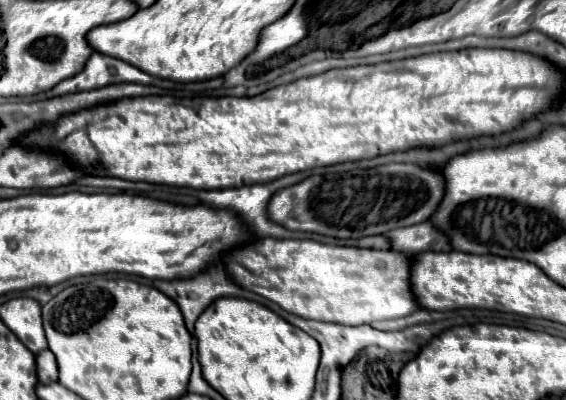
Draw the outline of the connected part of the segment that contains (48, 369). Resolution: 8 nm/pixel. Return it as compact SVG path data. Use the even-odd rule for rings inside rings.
M43 350L41 354L37 354L37 378L41 384L53 384L57 382L57 362L51 350Z

